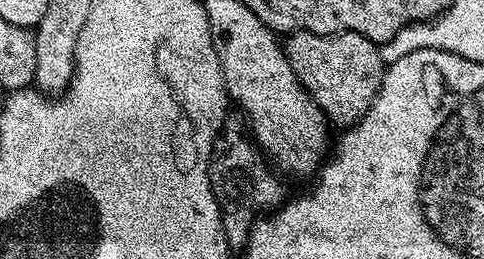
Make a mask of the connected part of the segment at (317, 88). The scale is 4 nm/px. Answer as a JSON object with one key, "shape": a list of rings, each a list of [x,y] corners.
{"shape":[[[309,31],[291,32],[282,43],[298,81],[311,93],[329,124],[347,129],[359,121],[376,101],[384,80],[386,64],[372,40],[353,31],[319,35]]]}

